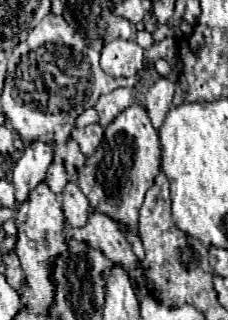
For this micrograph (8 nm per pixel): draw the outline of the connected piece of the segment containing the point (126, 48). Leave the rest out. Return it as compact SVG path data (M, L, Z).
M112 40L102 48L102 70L114 78L136 76L144 66L144 50L134 40Z

